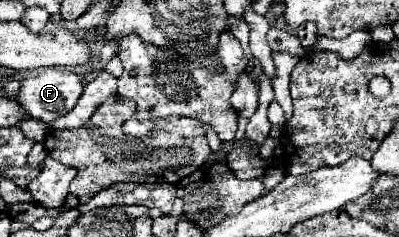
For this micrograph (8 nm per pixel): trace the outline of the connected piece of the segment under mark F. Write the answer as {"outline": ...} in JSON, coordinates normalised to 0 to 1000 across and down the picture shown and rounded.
{"outline":[[[125,283],[55,342],[45,426],[55,426],[55,451],[70,460],[85,502],[125,519],[185,460],[206,384],[211,342],[201,316]]]}

